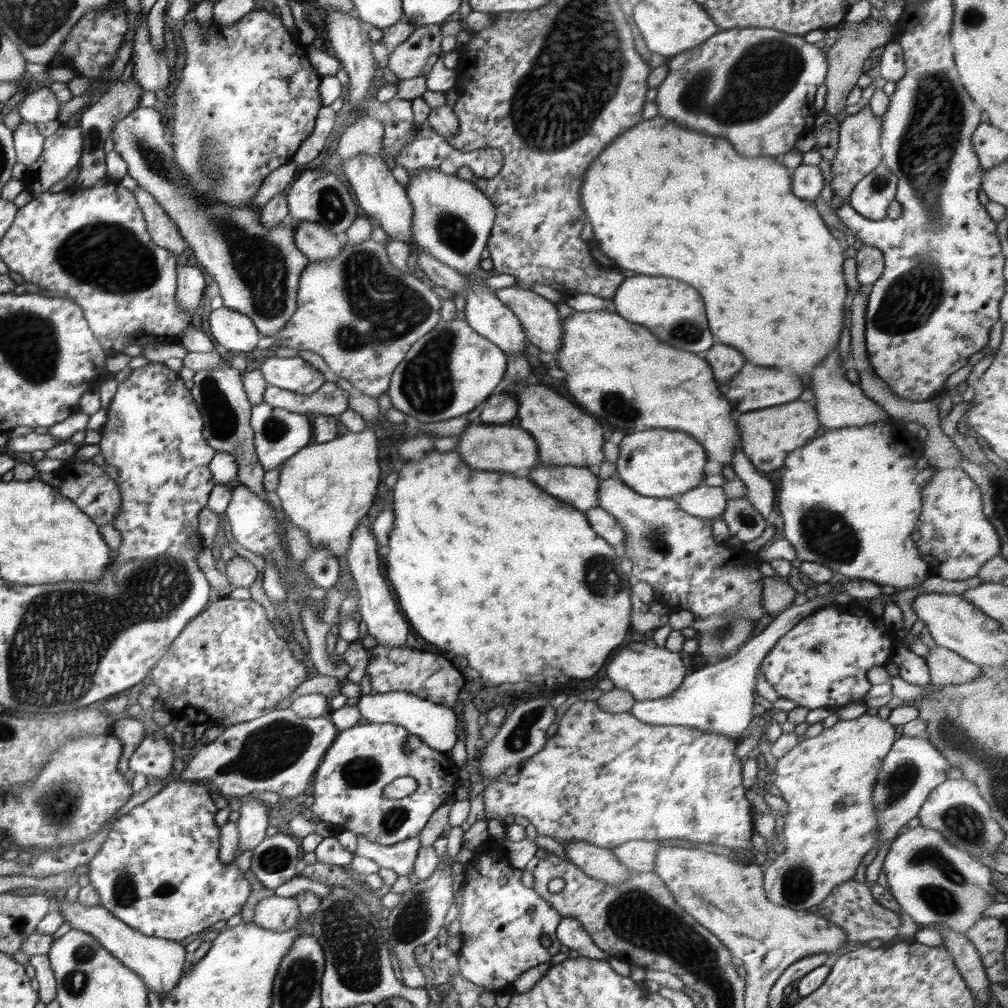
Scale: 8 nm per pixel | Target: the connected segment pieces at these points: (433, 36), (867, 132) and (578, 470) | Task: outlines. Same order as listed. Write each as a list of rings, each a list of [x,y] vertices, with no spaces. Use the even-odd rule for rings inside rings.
[[[442,26],[418,27],[389,54],[389,70],[401,80],[427,75],[441,59]]]
[[[866,106],[856,114],[840,119],[838,148],[830,163],[830,188],[834,195],[849,202],[854,186],[870,174],[883,160],[881,148],[882,119]]]
[[[536,466],[531,470],[530,480],[534,480],[546,493],[552,494],[578,511],[588,511],[599,507],[598,474],[583,467]]]

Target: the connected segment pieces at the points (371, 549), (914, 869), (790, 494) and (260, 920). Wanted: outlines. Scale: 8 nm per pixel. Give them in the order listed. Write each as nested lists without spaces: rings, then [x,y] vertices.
[[[366,516],[364,520],[360,520],[358,528],[354,528],[354,532],[352,532],[352,540],[350,540],[346,558],[348,570],[358,588],[358,612],[362,618],[361,622],[365,623],[367,634],[375,638],[378,645],[400,648],[400,646],[406,645],[406,638],[410,634],[411,626],[398,610],[398,604],[394,601],[390,588],[386,584],[384,559],[383,555],[378,553],[378,547],[376,539],[370,532],[370,522]]]
[[[918,825],[913,829],[903,829],[894,838],[883,863],[890,892],[900,904],[901,912],[908,914],[919,926],[937,927],[951,932],[965,934],[980,920],[985,909],[996,904],[994,885],[992,885],[992,868],[980,864],[976,857],[948,842],[940,832]]]
[[[898,421],[872,422],[872,424],[864,424],[862,427],[845,427],[838,429],[830,429],[820,438],[812,439],[809,444],[803,448],[796,448],[786,458],[785,466],[782,470],[778,485],[778,508],[779,515],[784,519],[783,538],[791,543],[796,551],[796,558],[802,562],[818,562],[828,566],[836,573],[840,573],[850,579],[865,579],[876,584],[893,586],[897,589],[906,589],[910,586],[922,585],[931,576],[928,564],[918,556],[918,550],[915,542],[910,538],[912,532],[916,530],[916,521],[920,515],[921,493],[924,485],[930,481],[934,468],[928,463],[924,457],[922,448],[922,440],[917,439],[910,433],[904,423]]]
[[[269,896],[256,904],[253,924],[266,930],[288,931],[300,917],[298,902],[295,897]]]

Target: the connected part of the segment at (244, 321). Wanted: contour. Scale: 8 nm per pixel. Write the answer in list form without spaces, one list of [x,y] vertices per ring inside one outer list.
[[[224,305],[209,314],[210,332],[224,348],[236,353],[250,352],[263,336],[248,316]]]

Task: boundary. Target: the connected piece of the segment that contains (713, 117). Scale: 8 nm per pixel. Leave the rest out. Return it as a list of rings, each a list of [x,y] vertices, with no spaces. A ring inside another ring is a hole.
[[[749,27],[719,30],[702,44],[671,57],[668,68],[668,76],[657,87],[658,116],[674,120],[688,130],[722,136],[744,156],[776,156],[794,149],[798,138],[813,131],[814,121],[820,114],[814,108],[814,97],[818,88],[825,84],[828,58],[814,43],[805,41],[803,35]]]

